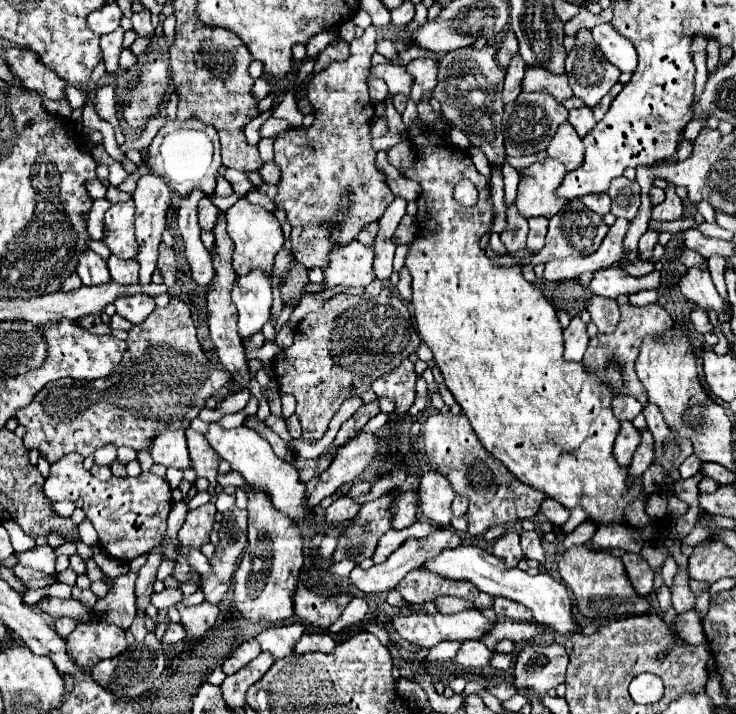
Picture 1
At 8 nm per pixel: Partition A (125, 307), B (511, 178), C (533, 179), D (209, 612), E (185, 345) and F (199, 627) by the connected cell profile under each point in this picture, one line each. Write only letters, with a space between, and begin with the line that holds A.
A
B
C
D F
E

